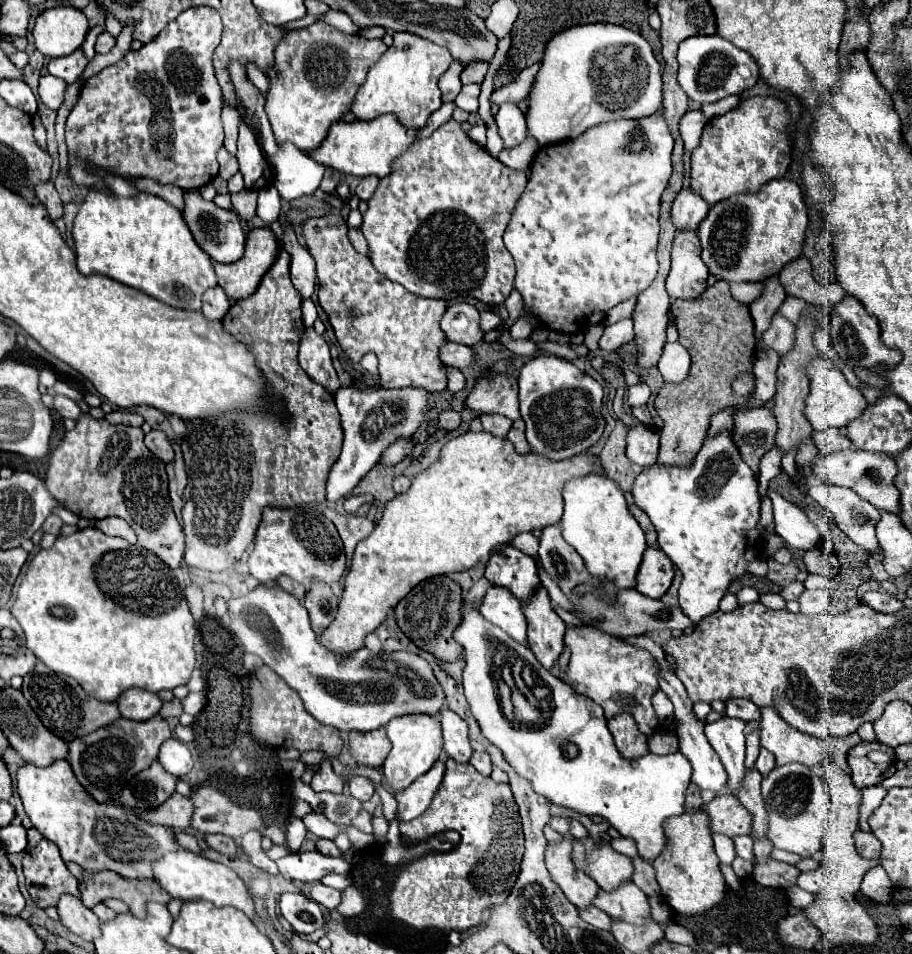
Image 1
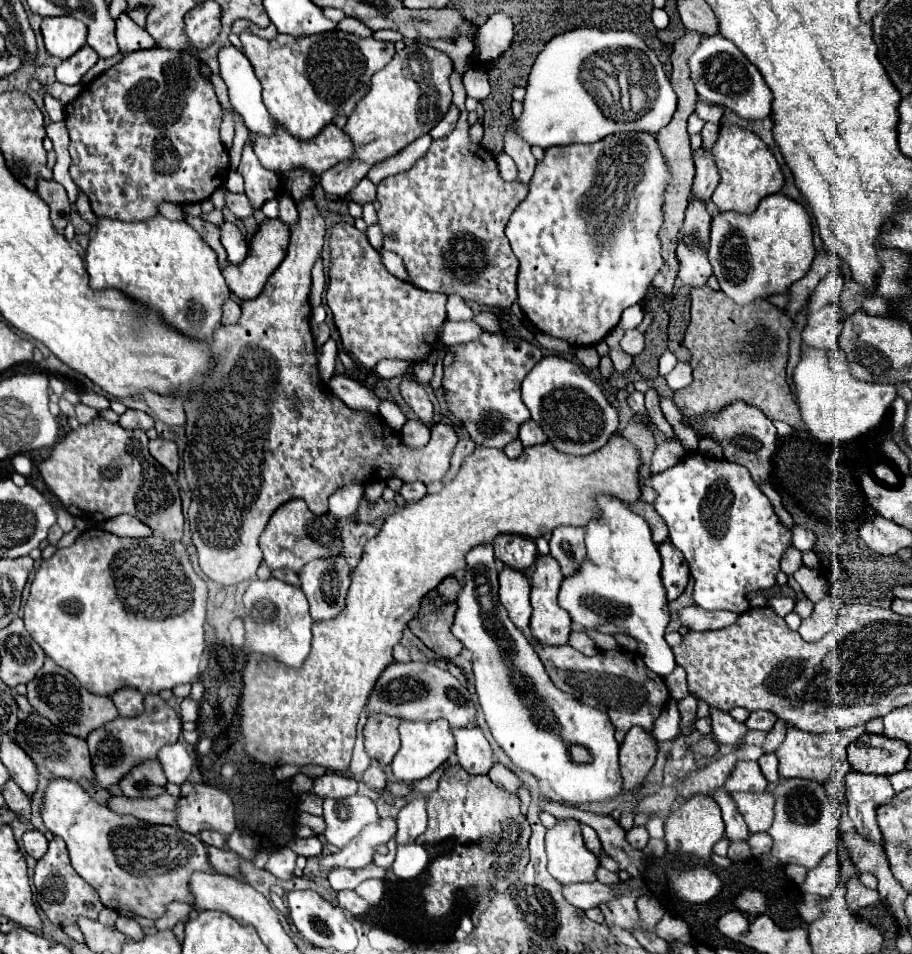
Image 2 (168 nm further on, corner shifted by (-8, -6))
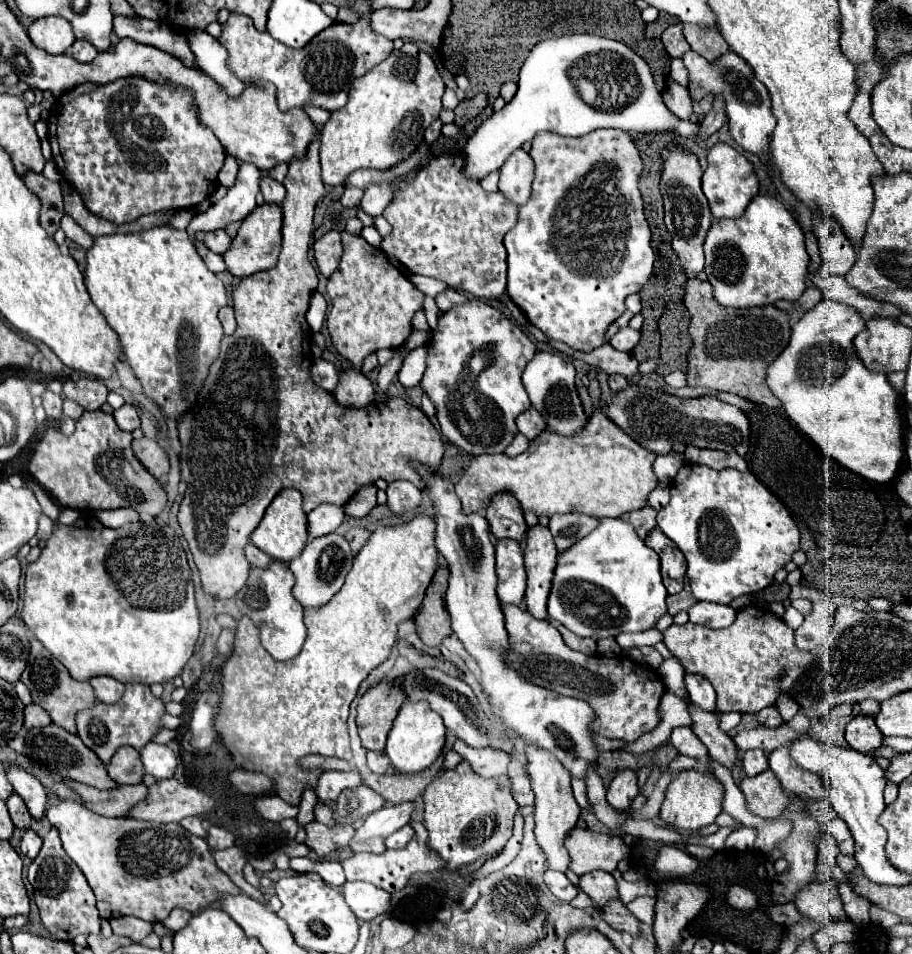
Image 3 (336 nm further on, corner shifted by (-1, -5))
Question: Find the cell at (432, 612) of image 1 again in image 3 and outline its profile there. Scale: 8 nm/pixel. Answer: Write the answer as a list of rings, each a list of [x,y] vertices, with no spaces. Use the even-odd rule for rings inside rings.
[[[439,567],[433,575],[431,585],[427,587],[421,609],[415,615],[417,635],[429,647],[439,647],[445,637],[451,635],[449,613],[445,609],[445,591],[449,581],[449,569]]]

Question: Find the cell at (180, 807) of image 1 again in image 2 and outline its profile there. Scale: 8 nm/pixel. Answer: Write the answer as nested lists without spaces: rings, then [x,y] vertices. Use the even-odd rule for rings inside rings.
[[[162,794],[156,798],[126,798],[126,796],[110,796],[108,808],[122,814],[132,814],[150,824],[174,824],[172,808],[176,798],[170,794]]]

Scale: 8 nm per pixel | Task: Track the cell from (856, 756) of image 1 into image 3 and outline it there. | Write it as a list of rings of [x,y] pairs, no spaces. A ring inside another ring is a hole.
[[[855,717],[845,731],[845,741],[849,747],[861,751],[861,753],[875,753],[883,745],[883,735],[877,731],[877,725],[871,717]]]

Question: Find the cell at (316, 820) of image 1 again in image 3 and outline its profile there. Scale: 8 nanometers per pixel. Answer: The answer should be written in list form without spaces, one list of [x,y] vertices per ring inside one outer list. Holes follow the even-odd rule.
[[[267,795],[263,799],[257,799],[255,809],[269,821],[283,821],[283,819],[289,819],[289,817],[295,819],[299,815],[299,807],[285,803],[277,795]]]

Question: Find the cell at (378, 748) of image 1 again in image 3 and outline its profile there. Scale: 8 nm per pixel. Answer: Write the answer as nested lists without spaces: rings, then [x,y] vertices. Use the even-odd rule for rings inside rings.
[[[381,681],[361,697],[357,705],[357,729],[365,749],[383,753],[403,699],[403,691],[391,681]]]

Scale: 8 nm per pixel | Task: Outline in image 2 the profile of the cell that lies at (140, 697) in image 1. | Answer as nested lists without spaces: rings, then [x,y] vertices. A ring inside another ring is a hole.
[[[120,688],[110,698],[120,716],[138,716],[142,712],[144,696],[136,688]]]

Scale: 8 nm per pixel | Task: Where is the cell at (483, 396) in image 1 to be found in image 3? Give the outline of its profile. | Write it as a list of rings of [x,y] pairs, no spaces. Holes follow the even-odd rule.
[[[471,299],[469,303],[453,307],[449,313],[439,315],[437,331],[433,333],[427,349],[427,371],[421,379],[421,389],[431,397],[437,409],[437,419],[443,435],[469,455],[503,453],[517,435],[517,415],[531,407],[529,397],[521,385],[521,373],[527,361],[531,361],[537,351],[533,341],[501,311],[493,309],[485,301]]]

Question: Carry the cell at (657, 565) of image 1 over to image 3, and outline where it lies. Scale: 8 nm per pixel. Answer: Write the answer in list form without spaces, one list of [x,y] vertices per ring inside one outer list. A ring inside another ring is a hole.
[[[653,529],[653,533],[649,533],[645,543],[661,559],[661,575],[663,575],[663,585],[667,593],[669,595],[679,593],[683,589],[683,579],[685,579],[685,569],[687,569],[683,553],[659,529]]]

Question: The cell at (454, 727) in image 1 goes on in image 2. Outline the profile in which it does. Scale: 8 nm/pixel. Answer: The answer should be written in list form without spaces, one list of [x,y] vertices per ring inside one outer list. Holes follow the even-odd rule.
[[[458,728],[454,730],[456,756],[468,774],[488,774],[494,766],[492,746],[484,738],[480,728]]]

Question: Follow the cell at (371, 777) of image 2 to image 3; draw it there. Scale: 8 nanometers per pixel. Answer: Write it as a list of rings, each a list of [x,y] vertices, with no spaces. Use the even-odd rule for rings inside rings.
[[[367,751],[367,765],[373,773],[377,775],[383,775],[387,769],[389,769],[389,757],[385,753],[373,753],[373,751]]]

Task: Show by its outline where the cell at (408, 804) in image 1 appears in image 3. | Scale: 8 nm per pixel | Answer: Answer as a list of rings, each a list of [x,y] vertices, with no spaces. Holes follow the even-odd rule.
[[[401,827],[397,833],[393,833],[391,837],[385,839],[385,845],[387,845],[387,849],[403,849],[411,841],[413,835],[415,835],[415,831],[411,827]]]

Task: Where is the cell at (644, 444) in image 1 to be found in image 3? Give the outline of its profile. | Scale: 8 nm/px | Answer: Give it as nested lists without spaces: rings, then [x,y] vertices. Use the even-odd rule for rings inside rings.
[[[667,453],[667,455],[657,455],[655,463],[653,463],[653,473],[657,475],[659,483],[671,483],[673,477],[677,475],[677,471],[685,465],[685,459],[681,453]]]

